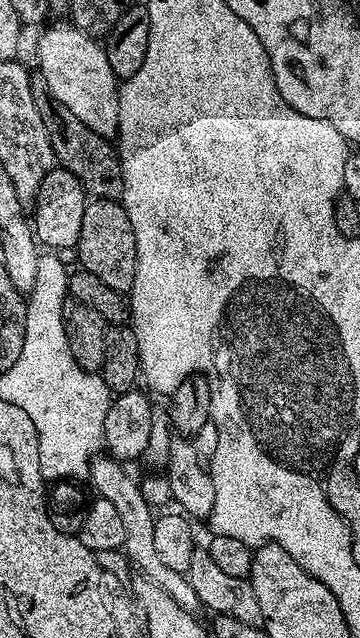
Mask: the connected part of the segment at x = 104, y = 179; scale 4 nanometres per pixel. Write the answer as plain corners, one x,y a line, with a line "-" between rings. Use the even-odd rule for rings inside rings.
32,77
32,90
34,103
38,103
38,115
42,115
42,123
46,123
46,135
50,135
55,164
76,176
83,183
85,194
96,199
119,198
124,192
124,180
120,170
120,158
113,142
90,131
90,127
86,127
86,123
82,123
78,115
70,115
66,107
58,104
44,77

